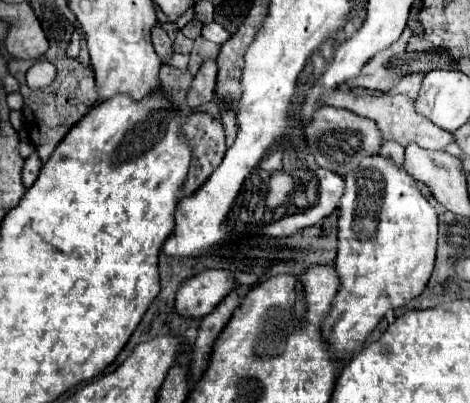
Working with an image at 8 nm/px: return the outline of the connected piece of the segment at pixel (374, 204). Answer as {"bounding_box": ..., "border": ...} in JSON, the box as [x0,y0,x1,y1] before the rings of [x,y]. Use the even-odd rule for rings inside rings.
{"bounding_box":[324,154,438,360],"border":[[[382,154],[364,158],[358,170],[344,176],[346,190],[338,206],[338,254],[336,254],[336,272],[340,276],[340,290],[334,298],[334,306],[324,322],[324,338],[332,348],[336,360],[346,360],[358,344],[376,328],[382,316],[390,308],[400,308],[412,298],[416,298],[434,268],[436,258],[436,228],[438,216],[432,204],[422,196],[418,182],[396,164],[392,158]]]}

